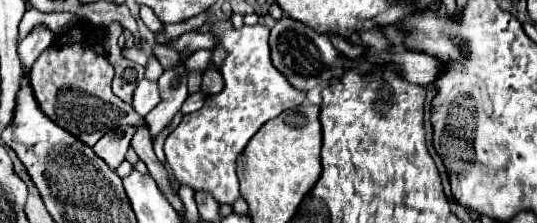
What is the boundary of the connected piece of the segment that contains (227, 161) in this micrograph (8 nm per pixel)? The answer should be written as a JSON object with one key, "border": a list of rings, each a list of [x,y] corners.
{"border":[[[217,22],[213,28],[215,36],[219,36],[217,48],[227,50],[227,58],[221,64],[221,74],[225,80],[225,88],[219,94],[205,96],[205,104],[201,110],[183,116],[181,124],[175,128],[175,132],[165,140],[165,156],[167,162],[175,174],[175,178],[181,184],[191,186],[193,190],[205,190],[215,196],[219,204],[233,204],[239,198],[239,180],[235,174],[237,166],[237,156],[243,152],[251,136],[271,118],[279,116],[283,110],[293,108],[297,104],[303,104],[305,92],[295,90],[271,64],[269,60],[269,28],[263,24],[255,26],[243,26],[241,30],[231,28],[231,22]]]}

